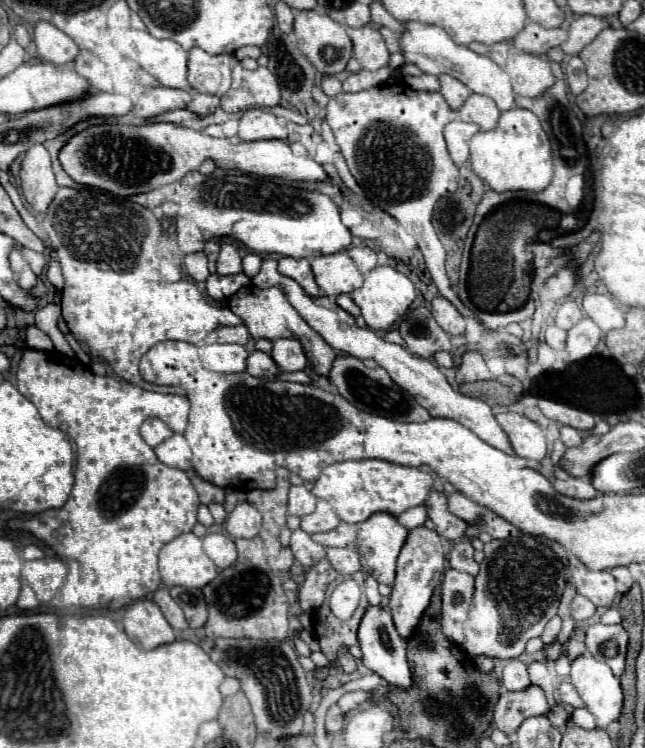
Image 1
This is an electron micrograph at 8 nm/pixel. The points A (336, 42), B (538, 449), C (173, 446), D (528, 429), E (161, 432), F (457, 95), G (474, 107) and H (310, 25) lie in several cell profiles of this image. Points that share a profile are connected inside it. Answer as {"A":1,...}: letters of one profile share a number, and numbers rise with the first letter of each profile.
{"A":1,"B":2,"C":3,"D":2,"E":4,"F":5,"G":6,"H":1}

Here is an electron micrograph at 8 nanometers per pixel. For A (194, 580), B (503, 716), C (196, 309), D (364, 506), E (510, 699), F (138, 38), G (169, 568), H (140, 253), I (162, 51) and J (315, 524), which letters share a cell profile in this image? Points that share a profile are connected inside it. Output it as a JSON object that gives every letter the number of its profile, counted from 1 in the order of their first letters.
{"A":1,"B":2,"C":3,"D":4,"E":2,"F":5,"G":1,"H":3,"I":5,"J":6}

